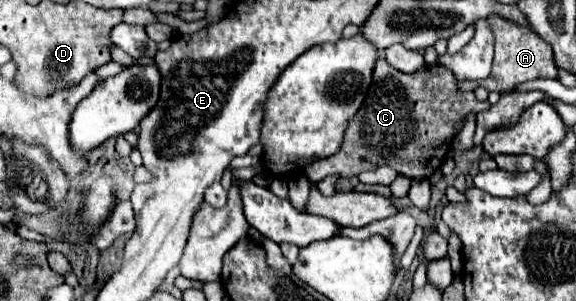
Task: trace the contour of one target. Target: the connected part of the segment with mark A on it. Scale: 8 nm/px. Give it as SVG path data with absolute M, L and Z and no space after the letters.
M489 17L487 23L495 35L495 59L493 59L491 75L485 81L481 81L483 87L487 87L489 91L507 93L517 89L521 83L527 83L533 79L541 79L541 77L557 79L553 51L541 37L537 37L535 31L513 25L501 17Z

